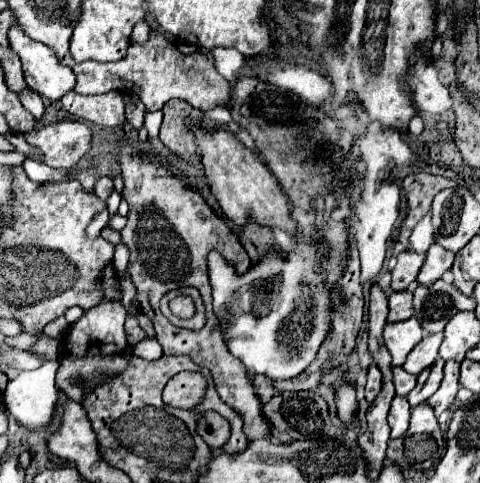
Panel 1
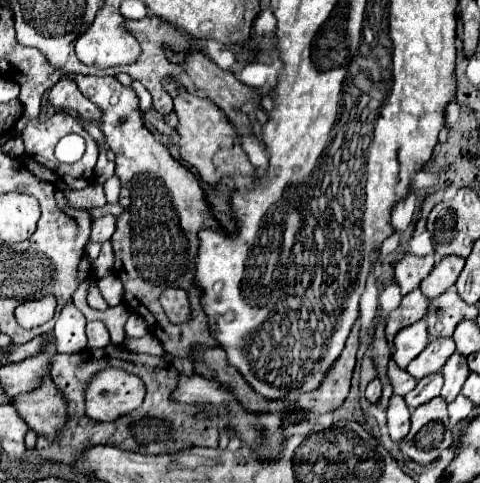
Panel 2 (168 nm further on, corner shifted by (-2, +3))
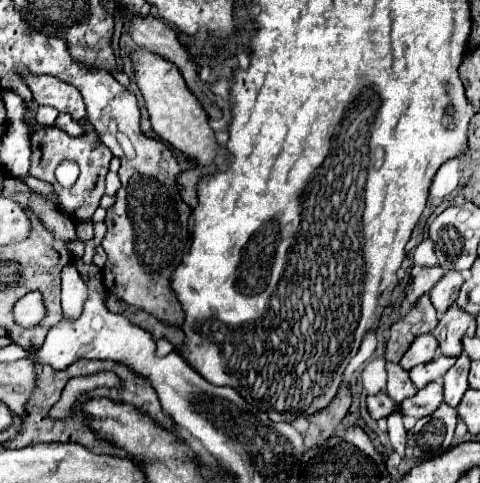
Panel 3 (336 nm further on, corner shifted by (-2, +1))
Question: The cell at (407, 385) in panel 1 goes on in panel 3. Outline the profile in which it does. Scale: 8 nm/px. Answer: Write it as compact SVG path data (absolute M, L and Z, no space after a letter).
M386 363L386 371L388 371L388 385L386 385L386 393L394 403L402 403L406 397L412 397L416 393L416 387L412 385L408 371L404 371L398 363Z

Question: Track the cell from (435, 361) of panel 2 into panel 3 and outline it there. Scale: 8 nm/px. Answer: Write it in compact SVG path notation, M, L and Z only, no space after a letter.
M438 353L432 361L412 367L410 369L410 379L416 385L416 389L422 389L426 383L440 379L454 363L456 363L456 357L448 357L448 355Z

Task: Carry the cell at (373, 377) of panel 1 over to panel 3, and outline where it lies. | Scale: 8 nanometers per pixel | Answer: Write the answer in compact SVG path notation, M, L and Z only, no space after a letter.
M380 391L380 393L376 393L376 395L368 395L366 401L368 401L368 411L370 411L370 415L372 415L374 419L388 417L392 411L398 409L398 405L392 403L392 399L390 399L384 391Z

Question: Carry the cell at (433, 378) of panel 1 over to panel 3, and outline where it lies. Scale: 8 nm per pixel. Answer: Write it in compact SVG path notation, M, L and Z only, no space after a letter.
M432 381L424 389L418 389L418 393L410 399L404 399L400 403L400 409L404 415L412 415L416 419L430 415L438 405L442 403L442 383Z

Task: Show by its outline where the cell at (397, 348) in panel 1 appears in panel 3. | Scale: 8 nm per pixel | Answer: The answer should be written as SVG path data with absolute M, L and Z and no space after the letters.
M424 333L424 335L418 335L412 345L408 347L408 351L404 353L400 365L406 369L412 369L414 365L420 365L420 363L428 363L434 359L436 355L436 349L438 349L438 343L434 339L432 333Z

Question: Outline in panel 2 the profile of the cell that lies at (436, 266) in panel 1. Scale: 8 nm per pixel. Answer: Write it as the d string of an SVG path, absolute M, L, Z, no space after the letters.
M444 257L442 263L436 265L436 269L422 281L422 285L420 285L422 293L428 299L438 297L440 293L448 291L456 283L462 269L464 269L464 259L460 259L460 257Z

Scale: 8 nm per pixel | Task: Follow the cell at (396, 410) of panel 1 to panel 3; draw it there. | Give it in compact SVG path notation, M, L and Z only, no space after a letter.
M392 411L388 415L388 437L390 437L390 443L392 447L404 455L404 449L406 449L406 429L404 429L404 423L402 423L402 413L400 411Z

